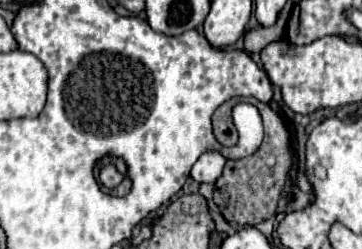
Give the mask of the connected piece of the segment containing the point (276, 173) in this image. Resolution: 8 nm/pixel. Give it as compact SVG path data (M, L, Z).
M234 97L230 101L226 101L224 105L220 105L216 109L216 117L218 115L230 115L232 107L238 103L252 103L258 107L262 119L264 119L264 143L260 145L260 149L246 159L238 159L238 161L228 161L224 167L222 177L216 181L214 185L214 203L218 205L218 209L222 211L222 217L228 223L238 223L238 225L258 225L262 221L274 219L276 215L276 207L278 207L278 199L282 197L284 191L284 183L286 177L292 169L292 143L290 143L290 131L284 125L282 117L272 111L266 103L256 101L254 97Z

